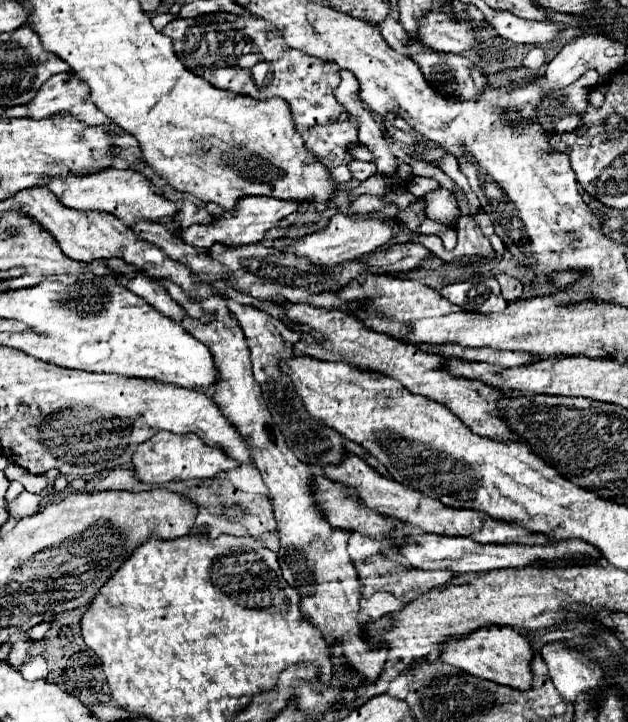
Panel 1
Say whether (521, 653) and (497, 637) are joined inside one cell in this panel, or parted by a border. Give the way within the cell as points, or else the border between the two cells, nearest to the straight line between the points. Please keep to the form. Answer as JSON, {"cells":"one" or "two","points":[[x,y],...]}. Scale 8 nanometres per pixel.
{"cells":"one","points":[[513,638]]}

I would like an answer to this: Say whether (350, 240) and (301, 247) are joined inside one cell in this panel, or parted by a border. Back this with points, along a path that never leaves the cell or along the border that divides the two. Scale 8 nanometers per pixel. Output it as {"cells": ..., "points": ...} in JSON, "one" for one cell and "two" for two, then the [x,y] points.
{"cells":"one","points":[[326,242]]}

